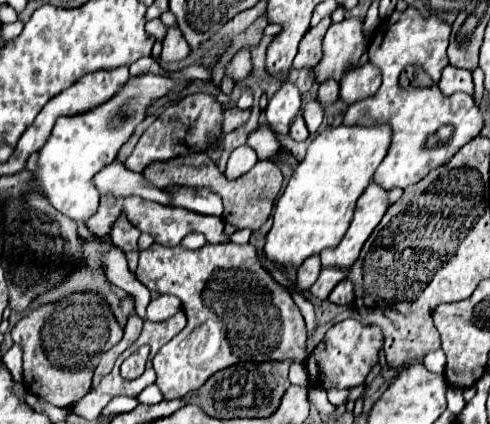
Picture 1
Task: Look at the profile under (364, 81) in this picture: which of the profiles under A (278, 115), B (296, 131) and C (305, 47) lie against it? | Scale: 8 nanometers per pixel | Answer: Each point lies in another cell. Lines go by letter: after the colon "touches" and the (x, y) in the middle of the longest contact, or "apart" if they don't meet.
A: apart
B: apart
C: apart

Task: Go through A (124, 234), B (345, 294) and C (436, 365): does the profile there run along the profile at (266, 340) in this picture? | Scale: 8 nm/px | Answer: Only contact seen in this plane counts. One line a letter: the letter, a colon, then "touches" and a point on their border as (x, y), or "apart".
A: touches (138, 261)
B: apart
C: apart

